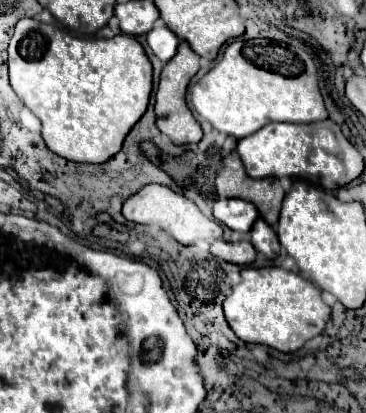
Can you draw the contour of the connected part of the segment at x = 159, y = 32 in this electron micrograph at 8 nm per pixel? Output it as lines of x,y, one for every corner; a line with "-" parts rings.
158,23
158,25
148,33
148,47
154,51
154,55
156,55
162,63
168,63
168,61
176,55
178,43
180,43
180,39
178,39
168,27
164,27
164,23

